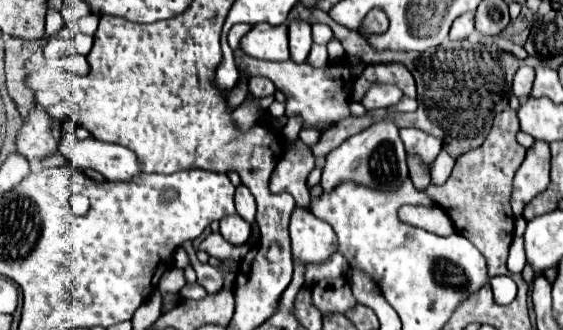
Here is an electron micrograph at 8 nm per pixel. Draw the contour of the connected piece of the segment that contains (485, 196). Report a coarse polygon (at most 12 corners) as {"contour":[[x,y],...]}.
{"contour":[[505,109],[479,149],[425,193],[487,259],[505,265],[513,177],[525,159]]}

